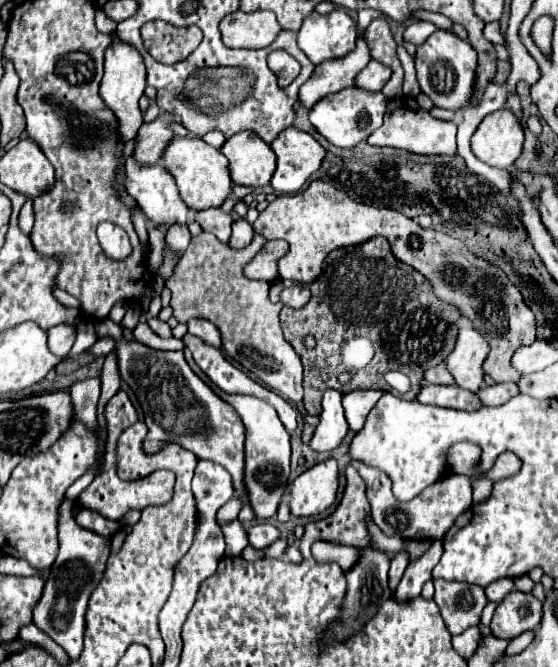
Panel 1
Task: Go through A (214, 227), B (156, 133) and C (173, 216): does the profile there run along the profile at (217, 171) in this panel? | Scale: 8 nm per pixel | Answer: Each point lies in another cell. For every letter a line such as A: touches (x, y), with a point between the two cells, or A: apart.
A: touches (206, 208)
B: touches (171, 140)
C: touches (177, 186)

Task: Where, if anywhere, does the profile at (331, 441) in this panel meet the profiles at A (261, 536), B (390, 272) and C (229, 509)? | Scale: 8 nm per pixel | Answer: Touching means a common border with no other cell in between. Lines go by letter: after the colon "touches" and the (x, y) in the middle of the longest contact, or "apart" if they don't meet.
A: apart
B: touches (324, 393)
C: apart

